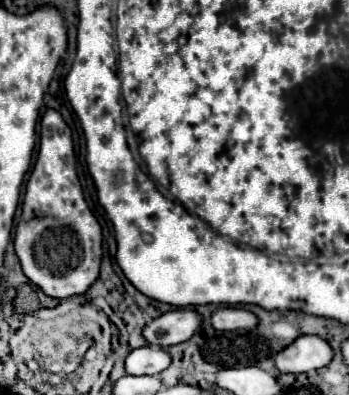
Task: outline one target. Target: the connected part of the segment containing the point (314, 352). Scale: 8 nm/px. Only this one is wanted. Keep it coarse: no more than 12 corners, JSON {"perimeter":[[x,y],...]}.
{"perimeter":[[303,335],[275,363],[281,373],[303,373],[329,365],[331,345]]}

